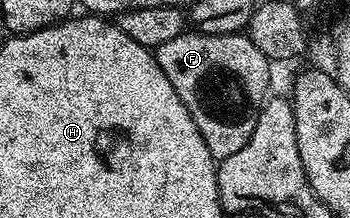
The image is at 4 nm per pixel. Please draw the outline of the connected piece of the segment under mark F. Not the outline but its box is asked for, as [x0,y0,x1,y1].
[154,33,270,161]

